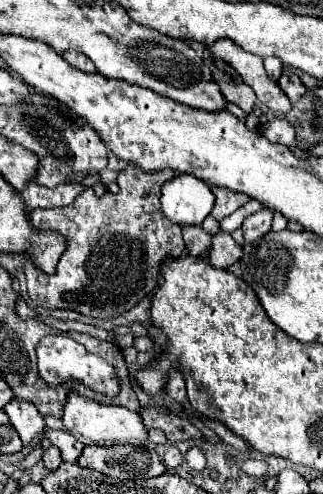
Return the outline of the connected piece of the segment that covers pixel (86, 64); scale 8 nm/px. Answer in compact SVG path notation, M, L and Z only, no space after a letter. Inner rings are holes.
M66 51L66 53L62 53L62 57L64 57L64 61L68 61L78 71L84 71L84 73L94 73L96 71L94 63L80 51Z

